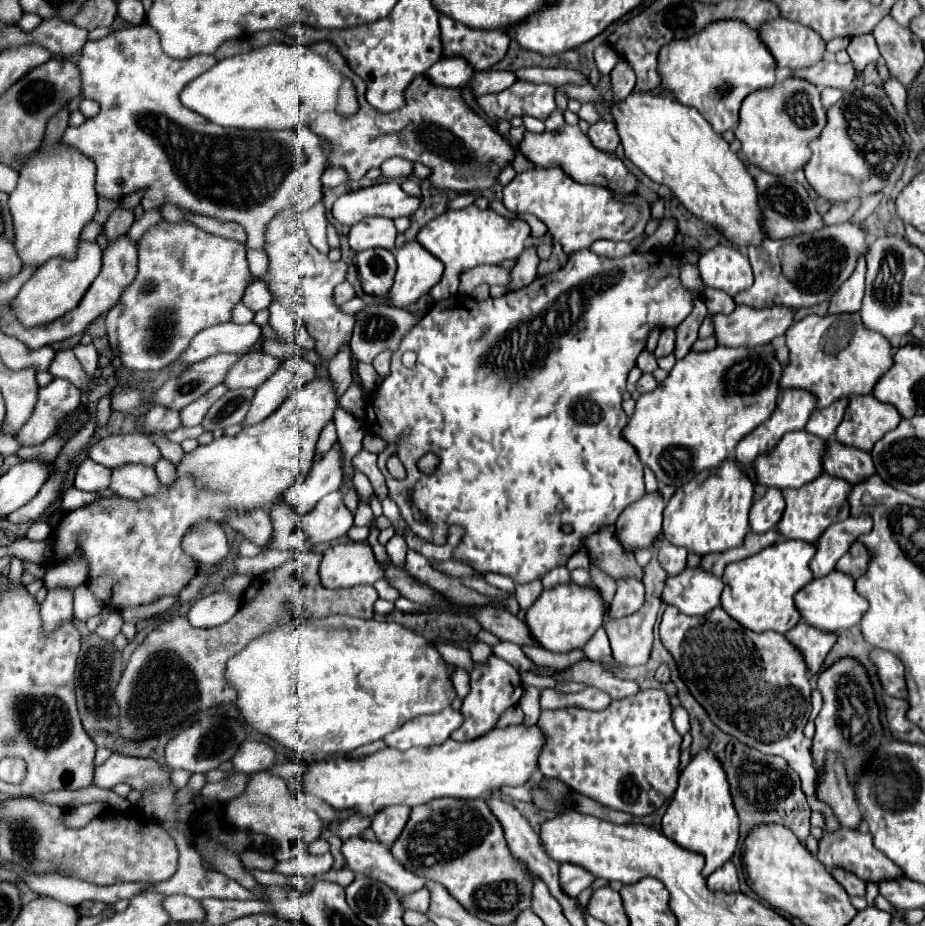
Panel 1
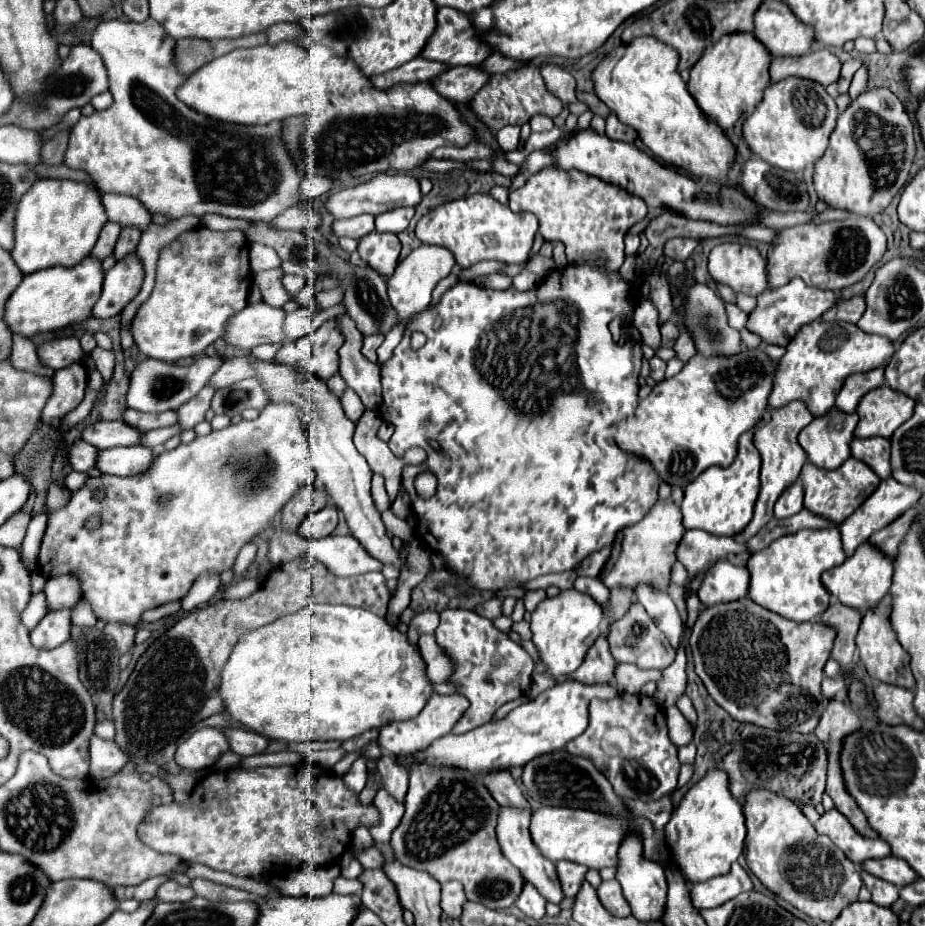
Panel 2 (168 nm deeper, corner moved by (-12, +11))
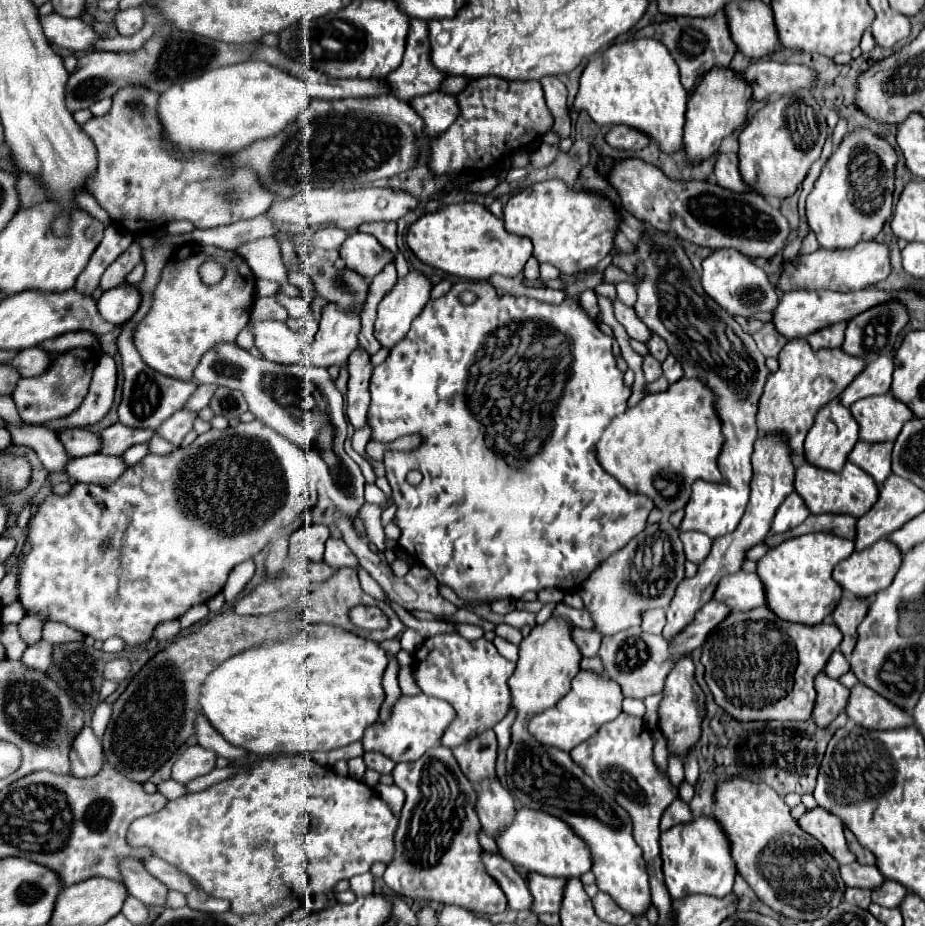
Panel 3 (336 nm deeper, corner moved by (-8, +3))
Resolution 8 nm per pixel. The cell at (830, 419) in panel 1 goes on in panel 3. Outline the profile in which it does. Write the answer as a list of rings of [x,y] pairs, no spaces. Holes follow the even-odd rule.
[[[880,357],[872,363],[866,365],[866,369],[838,395],[840,403],[844,407],[850,407],[852,403],[856,403],[862,397],[870,397],[870,395],[882,395],[890,391],[890,381],[892,381],[892,359],[888,357]]]

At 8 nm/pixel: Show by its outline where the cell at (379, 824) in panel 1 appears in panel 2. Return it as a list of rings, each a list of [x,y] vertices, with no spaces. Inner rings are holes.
[[[384,753],[376,761],[376,769],[380,771],[380,775],[384,779],[384,789],[398,801],[404,801],[404,795],[408,791],[408,771],[400,771],[400,767],[396,767],[396,763],[392,763],[392,759],[396,759],[396,757]]]

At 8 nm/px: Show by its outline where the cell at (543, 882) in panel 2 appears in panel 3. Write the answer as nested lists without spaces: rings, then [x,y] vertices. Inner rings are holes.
[[[500,781],[484,783],[478,795],[480,799],[478,799],[476,811],[480,815],[482,829],[488,837],[496,839],[496,835],[502,829],[510,827],[510,823],[514,821],[514,815],[516,815],[514,797],[500,785]]]

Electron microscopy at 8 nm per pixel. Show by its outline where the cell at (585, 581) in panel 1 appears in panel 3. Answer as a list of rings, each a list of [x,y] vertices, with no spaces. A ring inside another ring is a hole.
[[[712,599],[672,639],[666,639],[662,635],[648,635],[640,627],[624,629],[624,631],[620,631],[616,635],[606,635],[606,637],[602,637],[602,647],[598,651],[598,655],[600,655],[600,659],[604,663],[606,675],[610,679],[614,679],[616,683],[620,683],[624,697],[644,699],[648,695],[660,693],[664,689],[664,681],[666,681],[670,669],[674,667],[674,663],[682,655],[686,657],[696,647],[700,647],[704,643],[708,631],[712,631],[726,615],[728,615],[728,607],[724,607],[724,603],[718,603],[718,601]]]

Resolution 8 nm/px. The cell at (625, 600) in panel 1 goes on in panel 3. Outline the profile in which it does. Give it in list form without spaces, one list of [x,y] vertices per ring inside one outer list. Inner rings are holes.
[[[650,609],[650,611],[646,611],[644,617],[642,617],[642,631],[644,631],[644,633],[660,635],[662,629],[664,629],[664,623],[666,623],[664,609]]]

